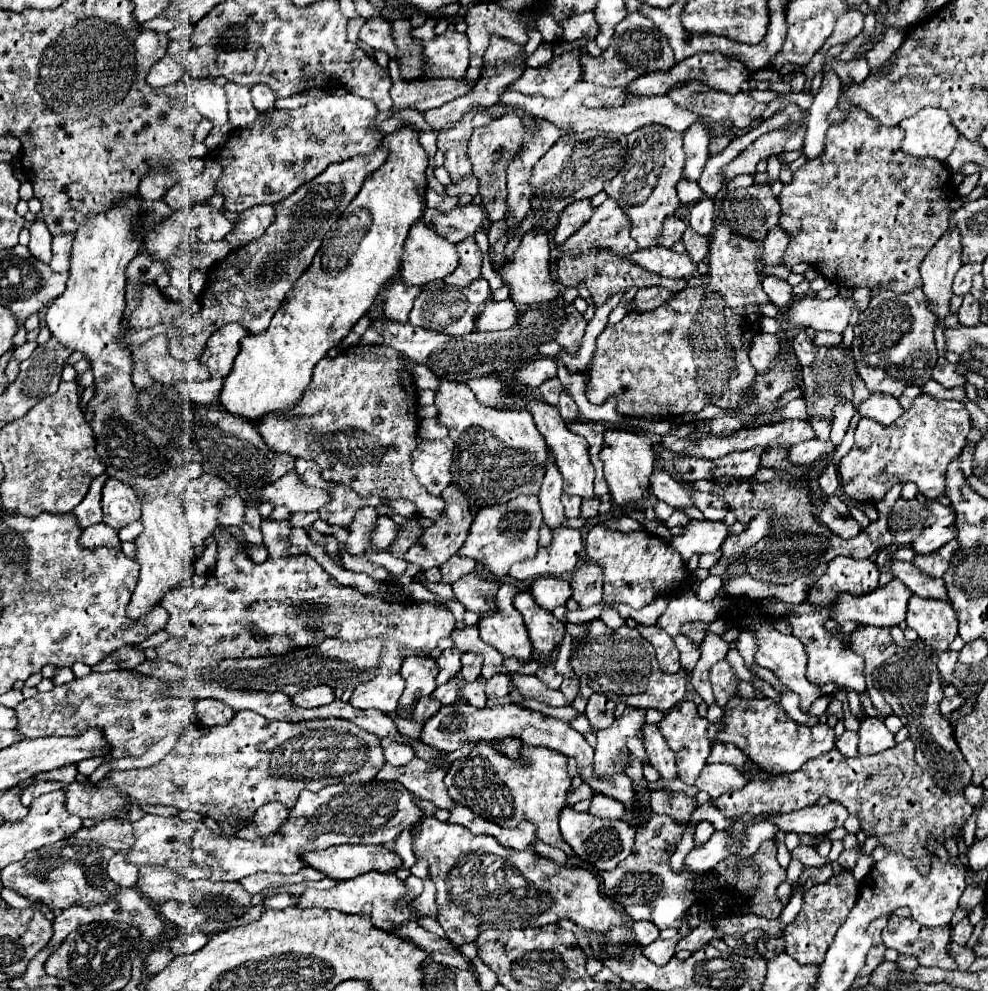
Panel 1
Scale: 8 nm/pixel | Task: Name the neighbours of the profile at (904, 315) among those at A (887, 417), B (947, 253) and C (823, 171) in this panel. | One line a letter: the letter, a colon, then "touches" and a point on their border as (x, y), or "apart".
A: touches (886, 393)
B: touches (936, 320)
C: touches (895, 290)

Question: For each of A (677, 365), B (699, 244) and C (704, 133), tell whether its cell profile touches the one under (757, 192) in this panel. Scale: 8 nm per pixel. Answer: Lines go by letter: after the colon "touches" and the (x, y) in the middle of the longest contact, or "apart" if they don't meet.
A: touches (741, 235)
B: apart
C: apart

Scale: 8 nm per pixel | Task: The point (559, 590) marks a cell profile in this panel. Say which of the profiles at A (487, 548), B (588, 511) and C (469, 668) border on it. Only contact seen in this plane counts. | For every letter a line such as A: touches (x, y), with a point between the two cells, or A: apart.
A: apart
B: apart
C: apart

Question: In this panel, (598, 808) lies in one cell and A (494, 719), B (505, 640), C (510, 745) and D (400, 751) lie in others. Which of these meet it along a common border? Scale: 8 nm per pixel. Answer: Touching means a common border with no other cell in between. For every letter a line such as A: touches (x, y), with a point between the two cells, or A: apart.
A: touches (614, 799)
B: apart
C: apart
D: apart

